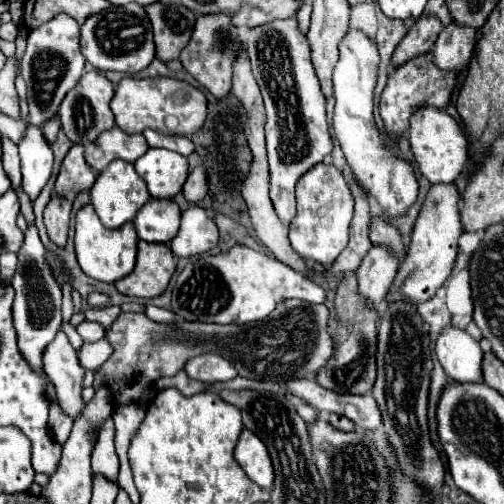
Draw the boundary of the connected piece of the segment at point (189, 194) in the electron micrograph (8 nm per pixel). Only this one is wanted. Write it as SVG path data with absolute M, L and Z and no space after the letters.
M202 166L194 168L184 184L184 198L190 202L190 204L196 204L200 202L208 192L208 178L206 178L206 170Z

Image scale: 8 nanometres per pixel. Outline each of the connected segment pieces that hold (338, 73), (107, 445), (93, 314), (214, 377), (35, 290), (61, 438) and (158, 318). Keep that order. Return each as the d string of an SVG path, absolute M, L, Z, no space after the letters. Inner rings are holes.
M348 30L346 36L338 44L340 60L334 70L334 96L336 96L336 110L334 110L334 132L342 146L342 152L348 160L348 168L364 186L364 190L378 200L382 206L382 218L394 218L404 214L410 204L416 202L418 182L412 172L412 166L406 160L394 156L390 148L380 138L378 128L374 126L372 116L372 96L376 86L376 72L378 72L378 48L376 42L366 36L362 30Z
M106 420L102 426L102 432L98 436L94 454L92 454L92 474L104 476L106 480L116 484L116 472L120 468L116 450L114 450L114 424L112 420Z
M118 306L90 308L90 310L86 310L84 314L86 314L86 320L90 320L90 322L98 322L98 324L102 324L104 328L110 328L110 326L112 326L112 322L118 318L120 308L118 308Z
M200 354L192 360L188 360L184 370L192 380L198 380L204 384L232 380L238 376L238 372L232 368L232 364L218 354Z
M28 226L24 234L24 244L18 254L18 266L12 278L12 288L16 292L12 312L14 312L14 328L18 332L18 348L34 370L42 370L42 352L46 344L50 344L56 332L60 330L62 290L56 278L52 276L52 270L48 268L46 250L38 238L36 226Z
M57 401L50 404L49 430L60 444L64 444L68 440L73 424L73 419L63 412Z
M146 306L144 312L146 312L154 322L172 322L172 320L174 320L174 312L172 312L172 310L166 310L166 308Z

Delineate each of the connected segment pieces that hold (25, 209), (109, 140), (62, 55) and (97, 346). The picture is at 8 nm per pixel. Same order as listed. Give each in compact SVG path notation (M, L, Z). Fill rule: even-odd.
M22 187L16 191L20 201L20 212L23 214L28 225L35 223L35 215L33 213L32 202L28 198L27 194L22 190Z
M118 126L102 132L92 144L86 146L86 162L96 172L102 172L112 160L120 158L126 162L136 162L148 150L146 138L142 134L126 134Z
M58 14L54 20L28 32L28 48L22 60L22 76L28 88L28 122L42 126L58 114L58 106L66 92L74 88L84 74L84 56L80 52L80 26L66 14Z
M102 338L98 342L84 342L78 350L78 360L84 370L98 370L112 354L112 346Z

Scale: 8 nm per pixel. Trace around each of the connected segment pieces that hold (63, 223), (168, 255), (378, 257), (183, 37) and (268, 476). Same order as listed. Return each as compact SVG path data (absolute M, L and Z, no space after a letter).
M52 196L50 204L44 210L44 226L48 230L48 238L60 248L64 248L68 240L70 210L72 210L72 202L60 196Z
M138 242L138 258L132 274L116 282L118 292L134 298L156 298L168 288L176 260L166 244Z
M372 246L370 252L364 256L356 274L360 294L364 294L372 306L378 306L384 300L398 272L398 264L400 258L384 246Z
M162 2L146 6L146 12L154 28L156 58L162 62L176 60L192 36L194 14L184 6Z
M242 430L234 448L234 458L252 482L256 482L264 490L272 488L274 484L272 462L268 450L264 448L264 442L260 442L260 438L254 432Z

